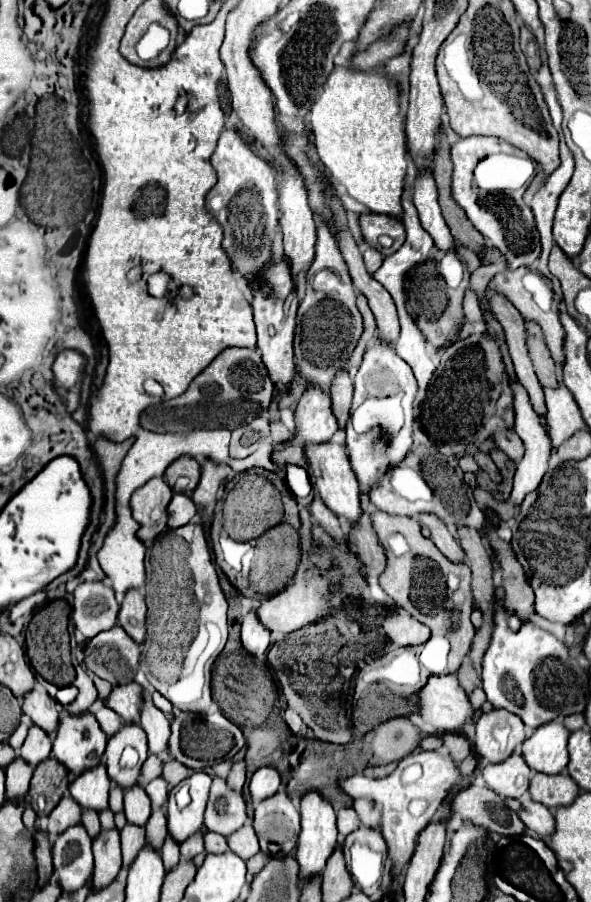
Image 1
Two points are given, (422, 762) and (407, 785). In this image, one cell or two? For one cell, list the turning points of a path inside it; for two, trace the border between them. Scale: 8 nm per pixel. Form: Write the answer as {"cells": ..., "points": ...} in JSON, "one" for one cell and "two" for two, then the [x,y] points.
{"cells":"one","points":[[426,765],[424,784]]}

